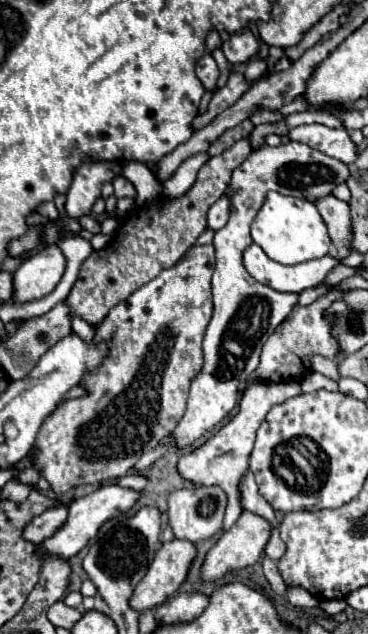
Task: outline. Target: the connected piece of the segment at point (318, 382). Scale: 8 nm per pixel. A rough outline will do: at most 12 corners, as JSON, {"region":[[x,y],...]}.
{"region":[[319,373],[301,381],[303,393],[319,389],[337,391],[337,381]]}

